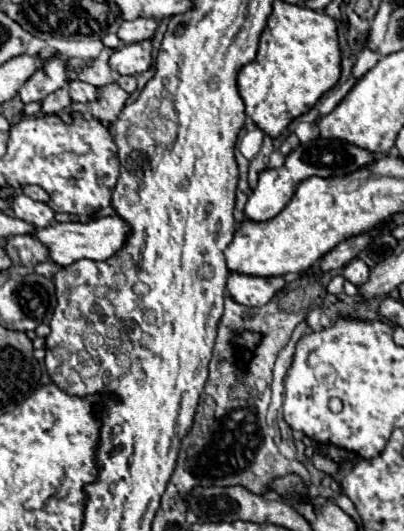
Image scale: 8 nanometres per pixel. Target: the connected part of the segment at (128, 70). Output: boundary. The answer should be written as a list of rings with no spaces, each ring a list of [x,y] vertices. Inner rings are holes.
[[[127,44],[115,50],[109,60],[111,70],[115,70],[117,74],[129,74],[129,76],[147,72],[151,64],[153,64],[151,50],[147,50],[143,44]]]

